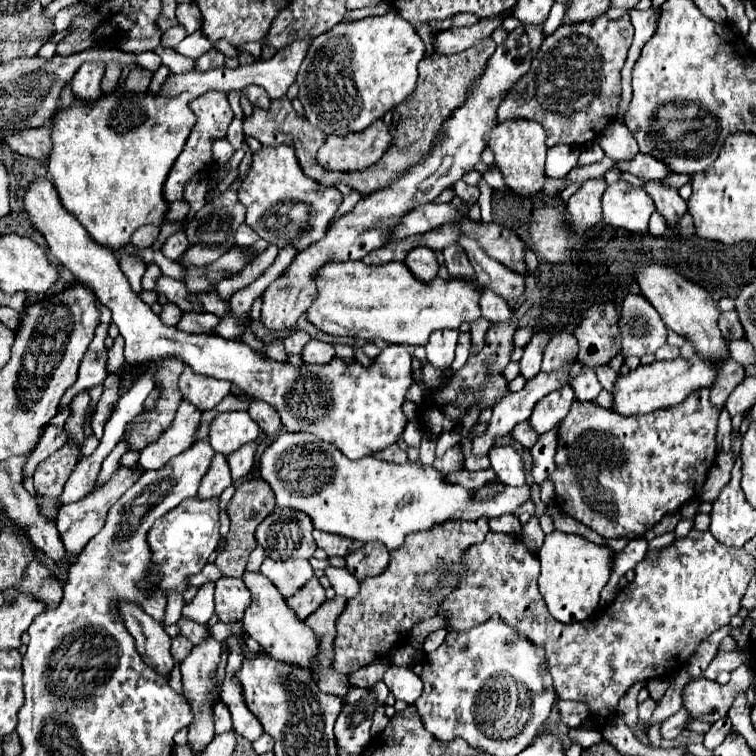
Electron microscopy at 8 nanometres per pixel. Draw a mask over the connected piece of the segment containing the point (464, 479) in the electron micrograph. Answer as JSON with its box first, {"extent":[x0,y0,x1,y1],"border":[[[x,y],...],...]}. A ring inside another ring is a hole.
{"extent":[445,470,499,490],"border":[[[461,470],[461,472],[451,472],[445,476],[445,482],[449,484],[459,484],[463,488],[469,488],[469,490],[477,490],[489,482],[499,482],[497,474],[493,470],[477,470],[477,472],[471,472],[471,470]]]}

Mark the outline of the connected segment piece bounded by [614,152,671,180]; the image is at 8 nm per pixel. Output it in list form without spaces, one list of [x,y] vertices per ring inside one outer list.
[[[637,154],[633,160],[620,161],[615,164],[614,168],[631,172],[635,176],[639,176],[641,180],[653,180],[653,178],[667,178],[671,174],[671,170],[667,168],[665,162],[649,156],[649,154]]]

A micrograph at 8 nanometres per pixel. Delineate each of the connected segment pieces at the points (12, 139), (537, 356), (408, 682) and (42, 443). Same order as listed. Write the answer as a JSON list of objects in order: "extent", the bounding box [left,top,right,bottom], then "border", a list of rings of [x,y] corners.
[{"extent":[5,126,53,162],"border":[[[45,126],[41,130],[21,130],[21,134],[7,134],[5,142],[17,154],[31,156],[41,162],[45,162],[49,158],[51,148],[53,148],[51,130]]]},{"extent":[519,330,551,380],"border":[[[541,330],[541,332],[535,332],[531,342],[525,346],[525,352],[523,352],[523,358],[519,360],[519,364],[521,364],[521,376],[525,376],[527,380],[539,374],[541,358],[543,358],[543,352],[545,352],[545,346],[549,340],[551,340],[551,334]]]},{"extent":[383,666,423,706],"border":[[[389,666],[383,682],[387,684],[387,688],[393,692],[393,696],[397,700],[407,702],[409,706],[421,696],[423,692],[423,682],[421,678],[411,670],[411,668],[397,668],[397,666]]]},{"extent":[23,406,69,478],"border":[[[65,406],[47,426],[43,438],[39,440],[37,448],[31,452],[29,460],[27,460],[27,466],[23,468],[23,478],[33,478],[37,466],[49,458],[51,454],[55,454],[63,444],[65,444],[65,430],[63,430],[63,424],[65,424],[65,414],[69,414],[69,406]]]}]

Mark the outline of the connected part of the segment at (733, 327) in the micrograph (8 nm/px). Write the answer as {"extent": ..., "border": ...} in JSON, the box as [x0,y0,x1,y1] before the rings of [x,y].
{"extent":[719,310,745,344],"border":[[[733,310],[733,312],[723,312],[723,314],[719,316],[719,330],[721,330],[721,334],[723,334],[723,338],[725,338],[727,344],[745,336],[743,326],[741,326],[739,316],[737,316],[735,310]]]}

